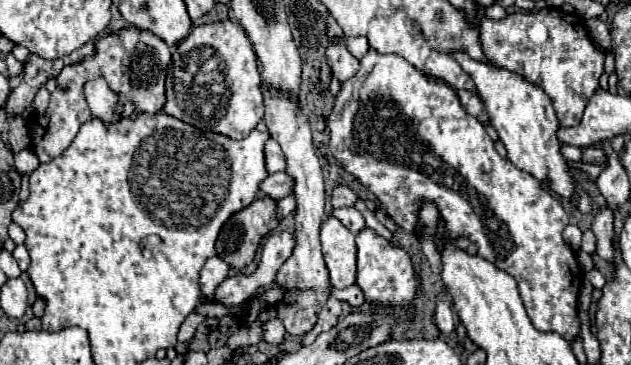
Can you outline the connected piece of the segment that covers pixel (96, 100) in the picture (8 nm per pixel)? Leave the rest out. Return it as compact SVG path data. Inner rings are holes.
M102 77L96 81L88 81L84 87L84 93L86 93L86 101L88 101L94 117L98 117L102 121L118 121L120 119L120 115L116 115L118 97L114 91L108 89L108 85Z

